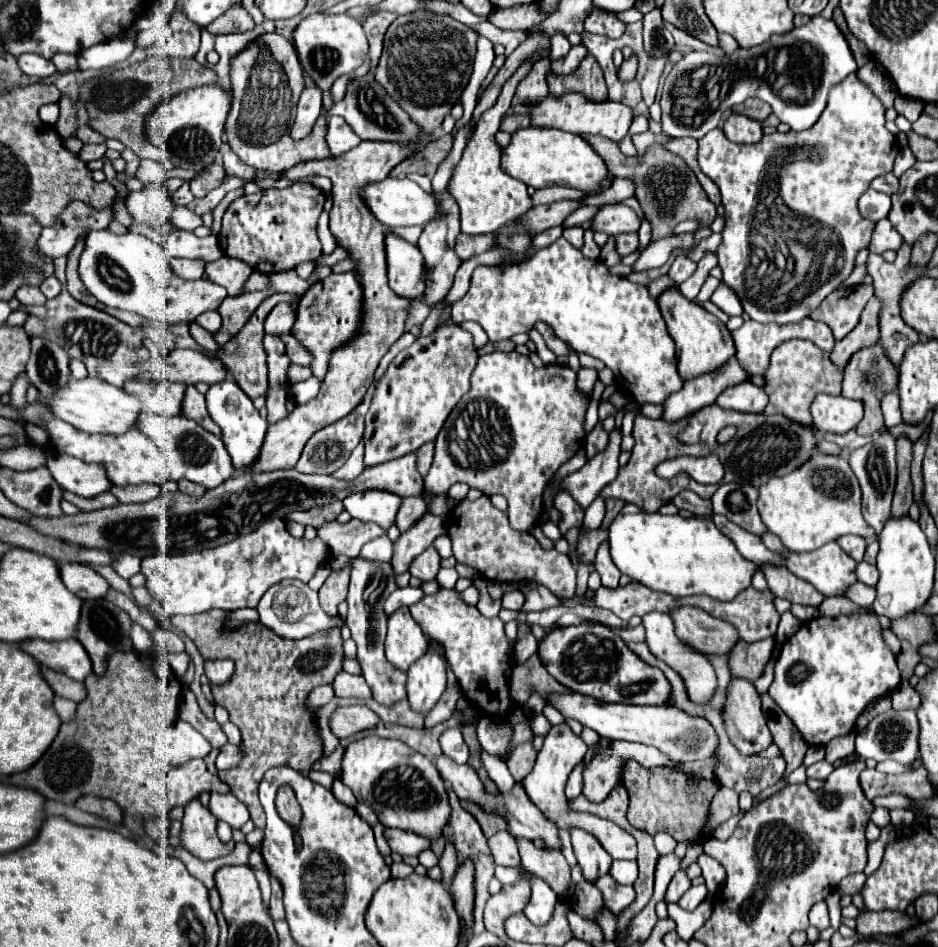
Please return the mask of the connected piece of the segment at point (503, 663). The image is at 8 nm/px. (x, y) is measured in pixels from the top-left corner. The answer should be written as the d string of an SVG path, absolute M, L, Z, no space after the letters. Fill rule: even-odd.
M447 591L447 593L435 593L435 595L425 595L419 603L411 605L411 615L413 619L421 625L423 633L431 639L437 639L443 643L445 647L445 655L447 655L447 663L453 671L453 675L457 677L459 685L465 689L463 695L475 703L481 711L489 713L489 715L497 715L497 717L505 717L505 713L509 711L509 707L513 707L513 701L509 697L509 677L511 677L511 669L513 669L513 663L509 663L511 659L511 643L509 639L505 637L505 631L503 631L503 623L499 617L495 619L487 619L483 617L477 607L471 607L471 605L465 605L457 591ZM475 681L481 681L481 691L467 691L471 685L475 685Z

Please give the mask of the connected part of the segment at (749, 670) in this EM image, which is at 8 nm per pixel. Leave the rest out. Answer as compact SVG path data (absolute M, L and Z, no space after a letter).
M773 637L757 643L745 643L745 641L737 643L729 655L729 667L733 677L741 677L755 683L755 679L759 679L765 671L773 645L775 645Z

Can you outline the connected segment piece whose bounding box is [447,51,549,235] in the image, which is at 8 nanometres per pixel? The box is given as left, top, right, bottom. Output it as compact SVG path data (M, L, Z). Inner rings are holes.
M537 51L537 55L533 55L531 59L527 59L521 69L517 69L503 85L501 95L495 103L495 107L491 107L489 111L485 111L485 115L481 115L475 135L471 137L471 141L467 143L461 161L457 163L451 179L449 179L449 191L455 197L459 209L461 209L461 233L467 235L485 235L489 231L495 231L499 225L517 219L519 215L525 215L533 203L531 197L527 193L527 185L509 177L503 169L501 169L501 147L495 143L495 133L499 131L499 125L511 105L511 99L515 95L517 85L531 73L533 65L547 57L549 51Z

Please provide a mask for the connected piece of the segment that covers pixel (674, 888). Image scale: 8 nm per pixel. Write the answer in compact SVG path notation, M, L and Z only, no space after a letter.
M679 871L673 881L669 883L669 889L667 889L667 895L665 895L665 901L667 903L677 903L681 899L681 895L691 887L691 881L687 877L685 871Z

